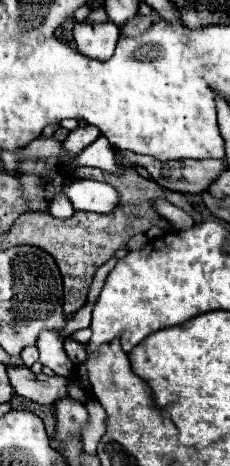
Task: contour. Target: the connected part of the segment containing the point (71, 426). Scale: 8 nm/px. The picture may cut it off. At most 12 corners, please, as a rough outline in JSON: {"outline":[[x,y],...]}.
{"outline":[[57,400],[57,438],[67,442],[87,422],[85,404]]}

